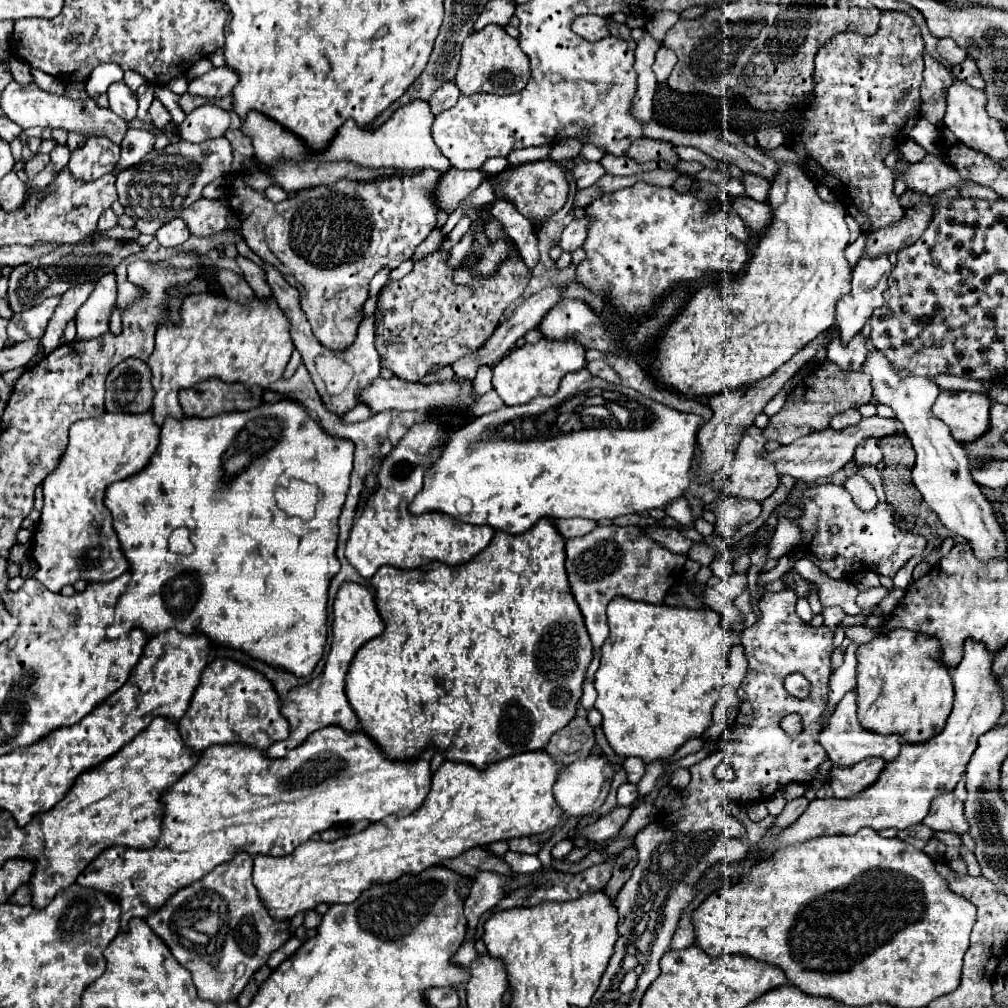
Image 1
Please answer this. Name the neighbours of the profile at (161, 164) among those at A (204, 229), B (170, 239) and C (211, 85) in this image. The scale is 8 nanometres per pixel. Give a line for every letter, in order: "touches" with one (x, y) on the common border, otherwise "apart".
A: touches (189, 206)
B: touches (166, 223)
C: apart

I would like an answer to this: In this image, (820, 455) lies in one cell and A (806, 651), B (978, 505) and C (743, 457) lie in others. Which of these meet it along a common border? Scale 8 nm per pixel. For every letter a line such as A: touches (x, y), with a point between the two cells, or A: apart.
A: apart
B: touches (898, 423)
C: touches (774, 464)

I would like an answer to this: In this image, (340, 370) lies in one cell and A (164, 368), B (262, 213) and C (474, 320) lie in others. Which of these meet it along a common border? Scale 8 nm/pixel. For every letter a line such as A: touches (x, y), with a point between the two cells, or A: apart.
A: touches (287, 317)
B: touches (305, 312)
C: touches (374, 343)

